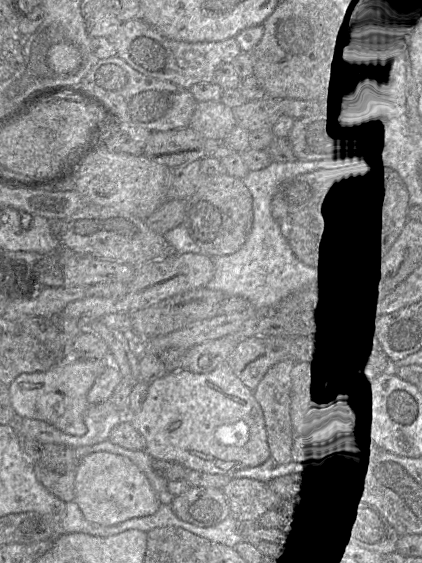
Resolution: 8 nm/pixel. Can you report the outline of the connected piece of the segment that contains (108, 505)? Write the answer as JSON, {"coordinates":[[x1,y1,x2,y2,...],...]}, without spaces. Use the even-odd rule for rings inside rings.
{"coordinates":[[94,452,79,461,74,501,87,520,101,526,151,516,161,505,145,474,127,457,110,452]]}

